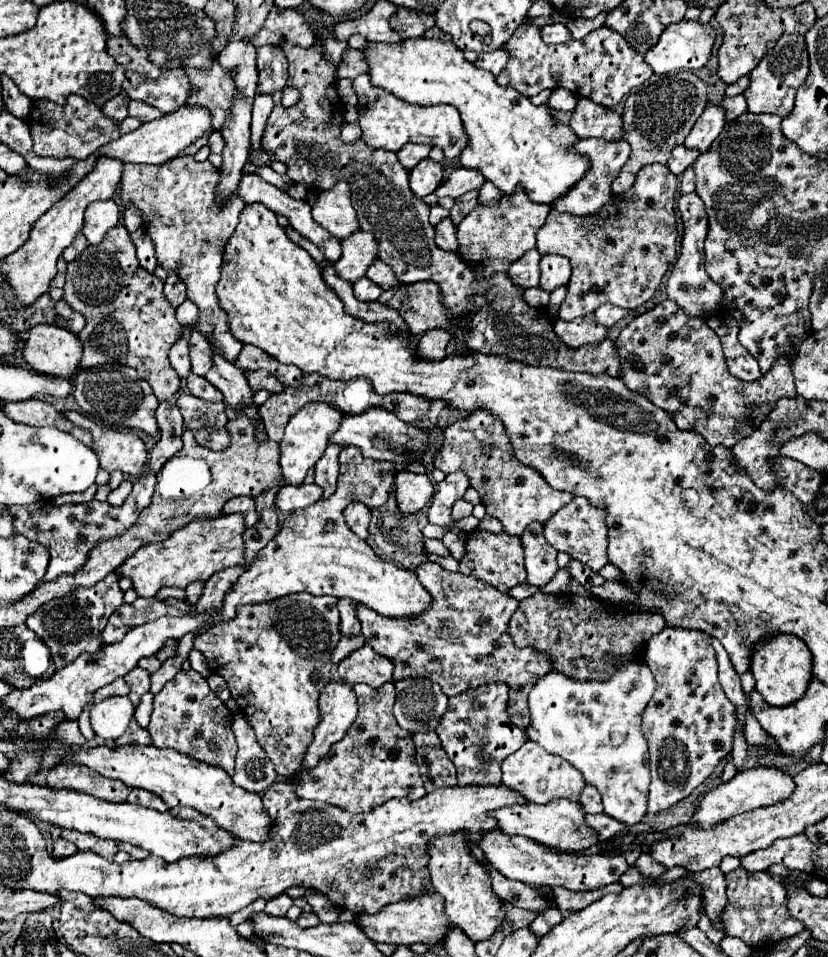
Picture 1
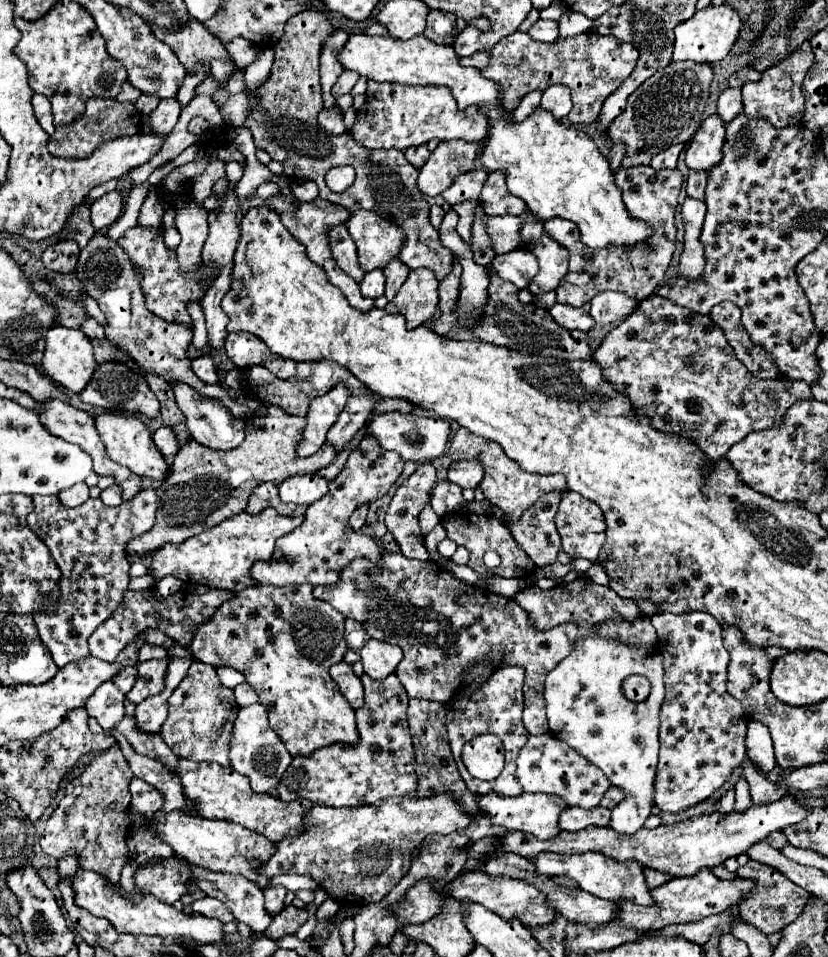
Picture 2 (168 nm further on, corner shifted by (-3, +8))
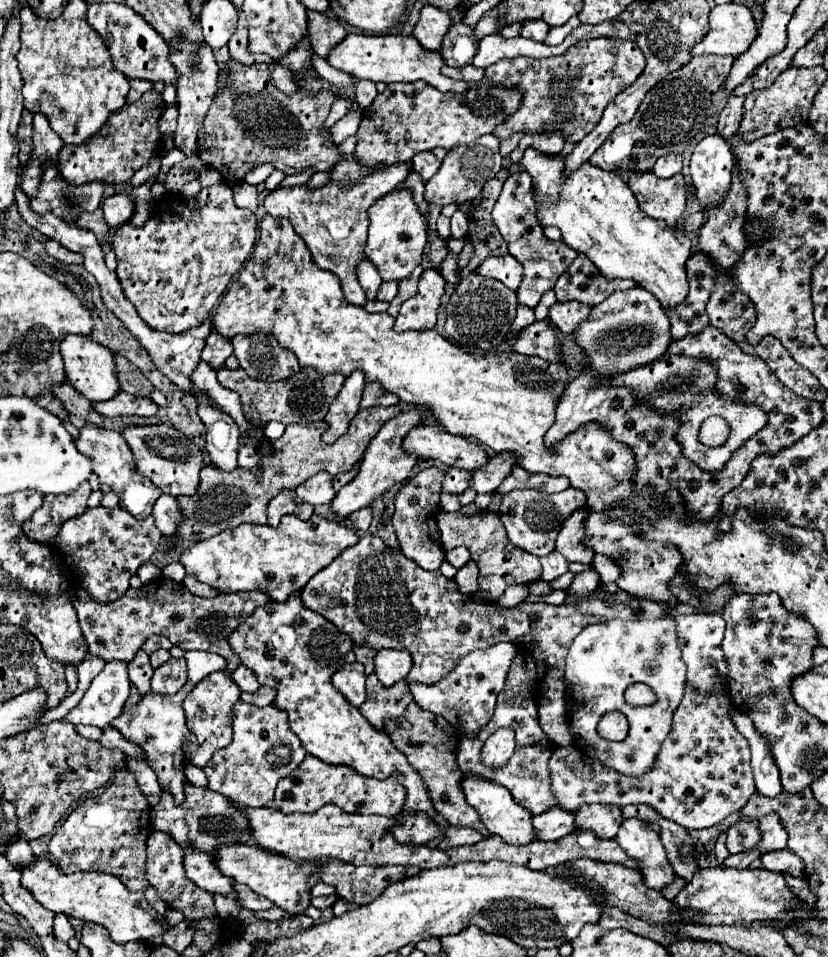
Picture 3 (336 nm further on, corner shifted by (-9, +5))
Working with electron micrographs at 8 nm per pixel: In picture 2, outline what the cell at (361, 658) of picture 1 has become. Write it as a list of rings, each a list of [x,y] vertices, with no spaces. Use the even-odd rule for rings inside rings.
[[[369,639],[365,647],[361,649],[361,663],[363,663],[365,673],[377,681],[391,675],[401,659],[403,659],[401,647],[387,645],[383,641]]]

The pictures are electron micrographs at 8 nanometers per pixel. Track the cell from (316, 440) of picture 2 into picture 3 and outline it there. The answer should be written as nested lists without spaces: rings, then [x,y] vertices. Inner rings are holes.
[[[355,370],[349,378],[345,378],[345,384],[339,392],[339,396],[333,400],[325,422],[329,424],[329,430],[323,434],[325,444],[333,444],[339,436],[343,436],[359,412],[359,402],[363,398],[365,388],[365,374],[361,370]]]

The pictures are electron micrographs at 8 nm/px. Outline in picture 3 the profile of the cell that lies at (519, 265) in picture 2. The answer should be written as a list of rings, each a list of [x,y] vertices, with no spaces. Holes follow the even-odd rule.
[[[511,254],[497,256],[497,258],[491,256],[485,262],[481,262],[475,272],[481,276],[489,276],[489,278],[499,280],[511,290],[517,290],[517,286],[521,284],[521,274],[523,274],[521,264]]]

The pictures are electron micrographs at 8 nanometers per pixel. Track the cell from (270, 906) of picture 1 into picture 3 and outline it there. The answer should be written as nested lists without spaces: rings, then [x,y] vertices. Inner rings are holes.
[[[235,884],[233,886],[237,890],[237,898],[241,902],[241,908],[247,908],[247,910],[267,910],[271,908],[273,904],[267,900],[267,898],[261,898],[257,896],[253,890],[249,890],[247,886],[241,886],[241,884]]]

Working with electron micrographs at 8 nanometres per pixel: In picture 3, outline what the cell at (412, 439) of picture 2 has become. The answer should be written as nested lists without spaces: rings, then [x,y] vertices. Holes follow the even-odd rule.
[[[443,426],[413,428],[407,434],[403,448],[417,456],[441,460],[445,466],[457,466],[463,470],[479,470],[489,462],[481,444],[471,438],[449,434]]]

